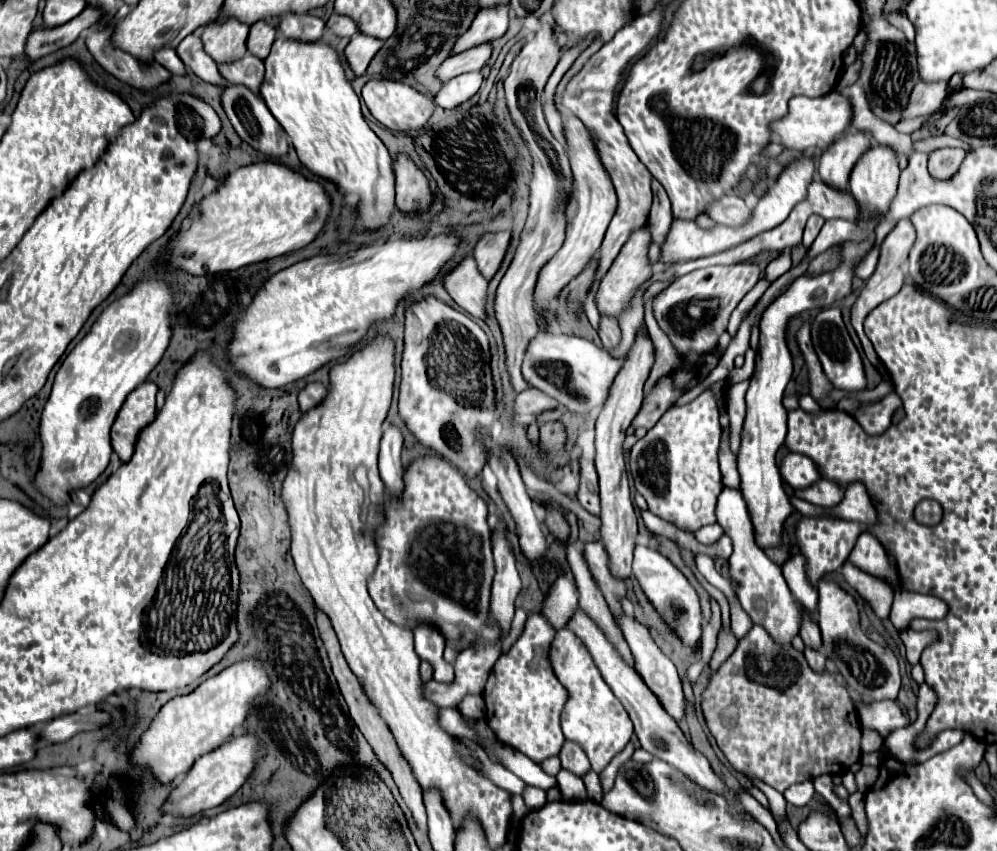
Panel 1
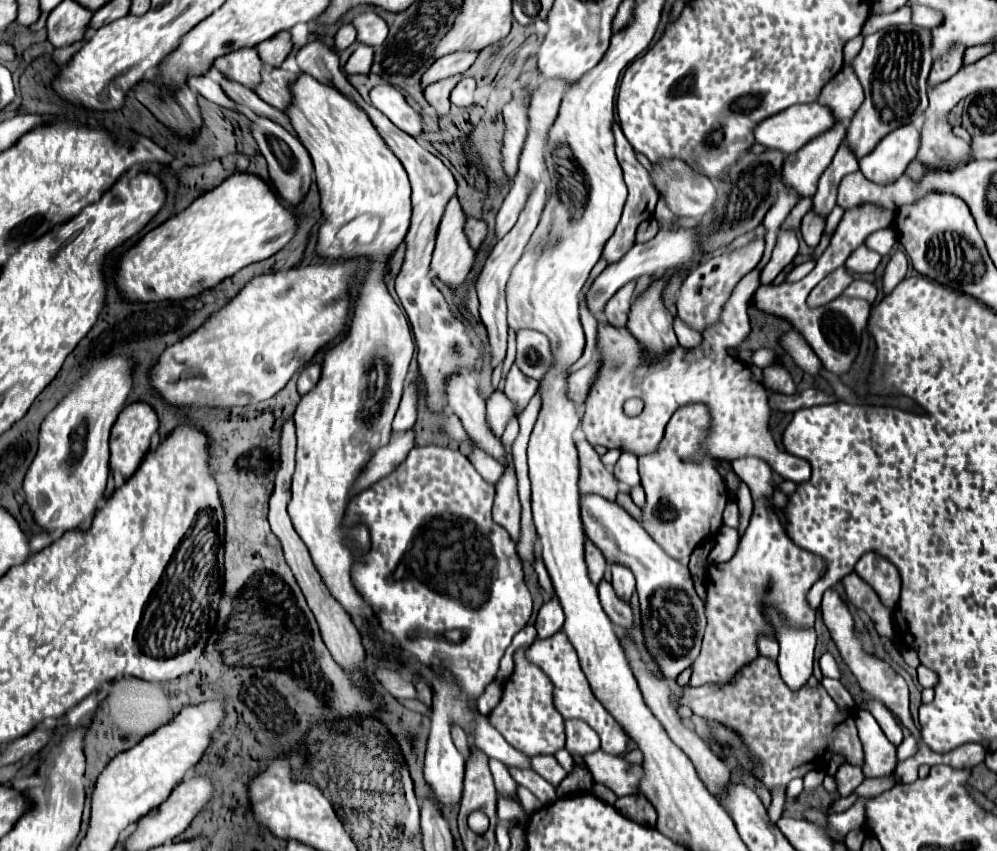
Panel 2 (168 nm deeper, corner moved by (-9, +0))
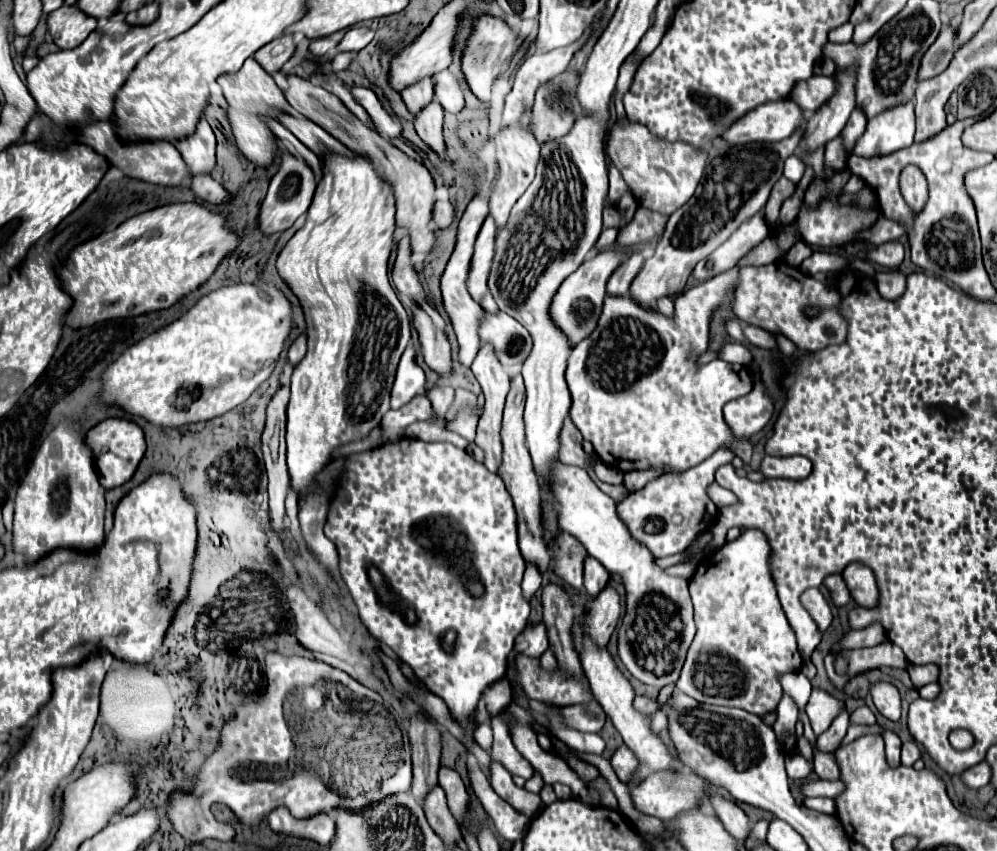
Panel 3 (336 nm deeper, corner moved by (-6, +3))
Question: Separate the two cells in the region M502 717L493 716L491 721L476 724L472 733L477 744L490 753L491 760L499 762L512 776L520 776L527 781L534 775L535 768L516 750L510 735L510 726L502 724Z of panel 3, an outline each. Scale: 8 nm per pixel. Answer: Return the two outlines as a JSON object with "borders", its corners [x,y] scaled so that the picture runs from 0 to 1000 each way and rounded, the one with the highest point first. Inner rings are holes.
{"borders":[[[[494,841],[492,844],[492,855],[494,858],[494,874],[492,880],[492,893],[501,895],[514,912],[522,912],[529,918],[536,911],[537,902],[534,898],[518,881],[512,864],[512,853],[504,851],[504,843]]],[[[492,847],[484,848],[483,851],[477,851],[477,855],[473,861],[474,868],[478,874],[486,882],[492,885],[492,878],[494,874],[494,858],[492,855]]]]}

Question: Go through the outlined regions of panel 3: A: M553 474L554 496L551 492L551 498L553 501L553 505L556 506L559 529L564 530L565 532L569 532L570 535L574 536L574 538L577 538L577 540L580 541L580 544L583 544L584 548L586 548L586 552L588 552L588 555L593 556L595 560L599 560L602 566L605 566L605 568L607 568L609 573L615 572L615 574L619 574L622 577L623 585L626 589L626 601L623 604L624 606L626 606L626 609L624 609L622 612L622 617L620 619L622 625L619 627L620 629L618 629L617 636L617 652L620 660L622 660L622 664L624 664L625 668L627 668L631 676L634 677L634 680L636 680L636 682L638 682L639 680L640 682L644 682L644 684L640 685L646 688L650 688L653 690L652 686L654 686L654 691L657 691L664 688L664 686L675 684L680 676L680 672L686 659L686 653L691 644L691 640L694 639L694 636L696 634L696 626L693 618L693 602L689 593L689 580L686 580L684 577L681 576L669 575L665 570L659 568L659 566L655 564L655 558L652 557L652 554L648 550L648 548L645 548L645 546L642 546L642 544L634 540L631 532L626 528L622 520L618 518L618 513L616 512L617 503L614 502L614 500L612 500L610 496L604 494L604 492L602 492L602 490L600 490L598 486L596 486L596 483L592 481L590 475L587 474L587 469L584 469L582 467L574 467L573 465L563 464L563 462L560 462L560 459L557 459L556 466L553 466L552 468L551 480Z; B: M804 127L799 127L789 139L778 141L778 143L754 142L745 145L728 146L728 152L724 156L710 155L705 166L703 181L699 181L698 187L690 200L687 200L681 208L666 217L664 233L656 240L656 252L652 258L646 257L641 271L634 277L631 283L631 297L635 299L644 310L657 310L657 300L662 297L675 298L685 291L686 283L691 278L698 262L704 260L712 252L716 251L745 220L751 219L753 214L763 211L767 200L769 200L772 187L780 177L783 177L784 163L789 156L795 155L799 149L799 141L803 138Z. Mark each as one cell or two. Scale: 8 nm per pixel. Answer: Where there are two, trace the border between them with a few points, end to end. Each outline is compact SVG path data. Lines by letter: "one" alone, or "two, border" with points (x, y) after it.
A: one
B: one

